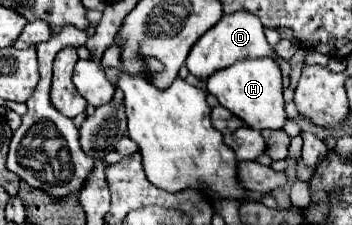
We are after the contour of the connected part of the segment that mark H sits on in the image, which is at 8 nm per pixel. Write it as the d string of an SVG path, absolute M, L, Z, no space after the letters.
M271 58L257 60L241 60L225 70L215 72L207 80L207 90L213 94L221 106L233 112L237 118L245 122L247 128L253 130L279 130L285 126L287 114L283 110L283 86L281 86L281 70Z

